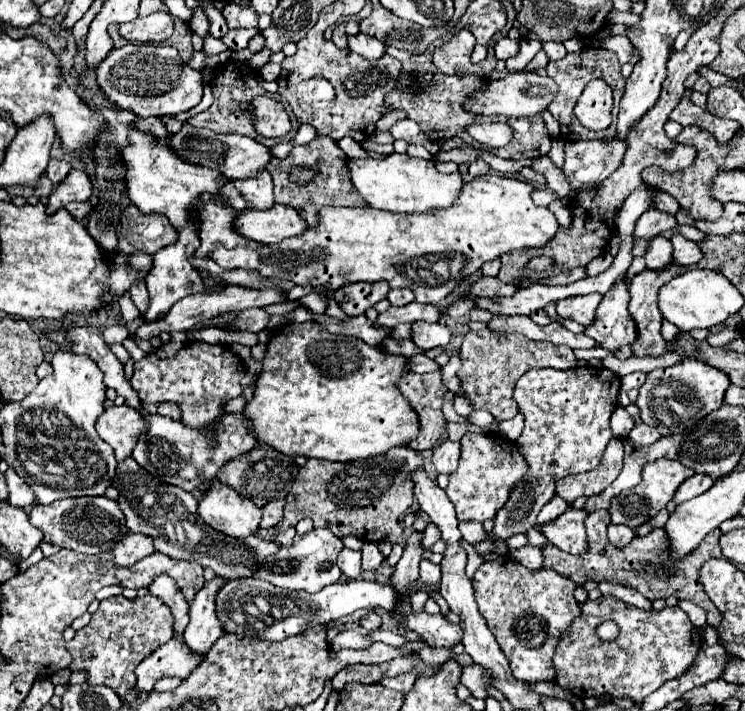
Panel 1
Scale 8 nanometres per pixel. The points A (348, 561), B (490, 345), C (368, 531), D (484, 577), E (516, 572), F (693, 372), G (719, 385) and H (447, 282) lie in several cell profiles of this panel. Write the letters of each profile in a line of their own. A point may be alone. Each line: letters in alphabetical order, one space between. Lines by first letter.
A
B
C
D E
F G
H

